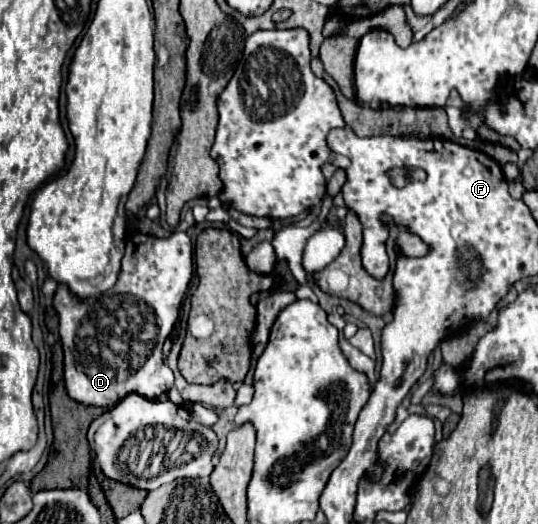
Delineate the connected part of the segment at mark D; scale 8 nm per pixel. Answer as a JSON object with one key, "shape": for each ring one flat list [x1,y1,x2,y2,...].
{"shape":[[174,232,170,238,132,234,126,242,120,280,98,298,78,302,66,286,58,286,54,308,60,318,60,338,64,346,64,380,68,396,86,406,114,406,128,394,140,394,156,400,174,386,174,374,162,360,162,346,174,328,180,302,194,274,193,244,186,232]]}

